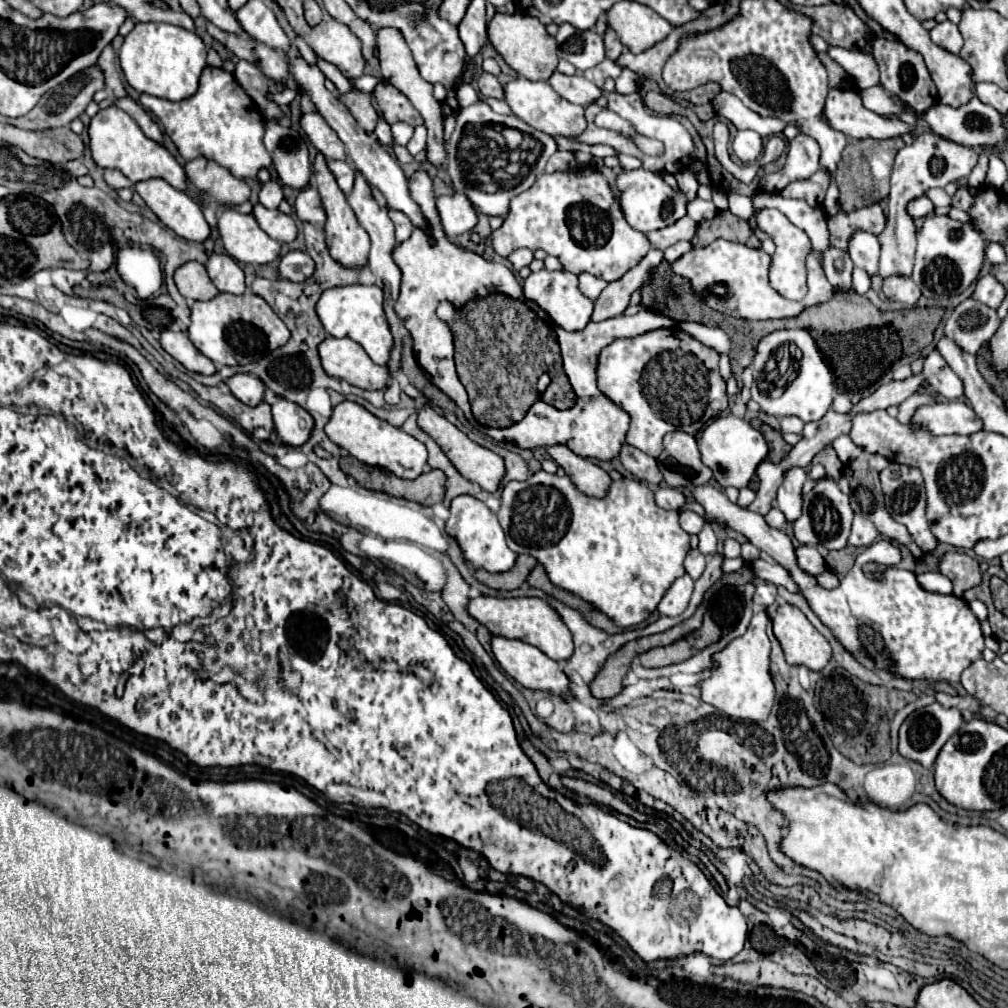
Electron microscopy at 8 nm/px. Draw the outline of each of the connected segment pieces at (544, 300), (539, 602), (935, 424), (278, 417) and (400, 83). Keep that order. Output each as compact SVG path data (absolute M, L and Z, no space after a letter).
M541 269L537 273L531 273L525 281L523 281L523 295L529 301L535 301L549 317L555 325L563 327L565 331L579 331L583 329L593 313L593 301L587 299L579 287L577 287L577 275L569 273L569 271L547 271Z
M481 595L467 603L467 611L473 619L485 625L491 631L491 635L519 639L523 643L535 645L553 661L567 661L569 655L573 655L573 639L569 635L569 629L565 627L561 617L543 599L535 599L535 597L501 599L501 597Z
M943 401L937 405L919 407L911 423L929 429L933 435L973 435L983 429L977 413L961 401Z
M279 399L271 405L271 415L275 433L285 445L299 447L309 439L313 429L313 417L303 407L287 399Z
M381 29L377 33L377 41L379 41L379 61L381 61L381 75L383 75L383 81L391 83L393 87L397 87L399 91L403 91L409 101L413 103L413 107L423 115L425 119L425 127L429 131L429 139L427 139L427 149L429 149L429 163L433 163L435 167L439 167L445 159L445 147L443 147L443 113L441 113L441 103L433 97L433 85L427 83L425 79L421 79L415 63L413 63L413 57L411 57L411 51L403 39L403 35L397 31L397 29Z

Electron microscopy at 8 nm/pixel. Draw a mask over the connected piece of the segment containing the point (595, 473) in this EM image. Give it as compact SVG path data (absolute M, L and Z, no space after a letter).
M563 445L549 447L549 455L559 463L559 467L563 467L565 475L569 479L573 479L575 487L581 493L601 497L601 495L605 495L605 491L609 491L611 477L599 465L575 455L571 449L567 449Z

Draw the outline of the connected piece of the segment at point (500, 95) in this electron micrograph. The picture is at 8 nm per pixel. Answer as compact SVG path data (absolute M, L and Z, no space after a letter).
M481 73L477 79L479 85L479 93L483 97L495 97L495 99L505 99L505 91L501 87L501 83L497 81L497 77L493 77L491 73Z

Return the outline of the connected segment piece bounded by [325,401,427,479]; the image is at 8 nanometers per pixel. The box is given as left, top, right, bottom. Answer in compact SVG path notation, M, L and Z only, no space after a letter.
M343 401L333 407L333 413L325 425L325 433L335 445L347 449L361 463L383 467L401 479L419 477L427 465L427 449L421 441L407 435L403 429L377 419L365 407L353 401Z

